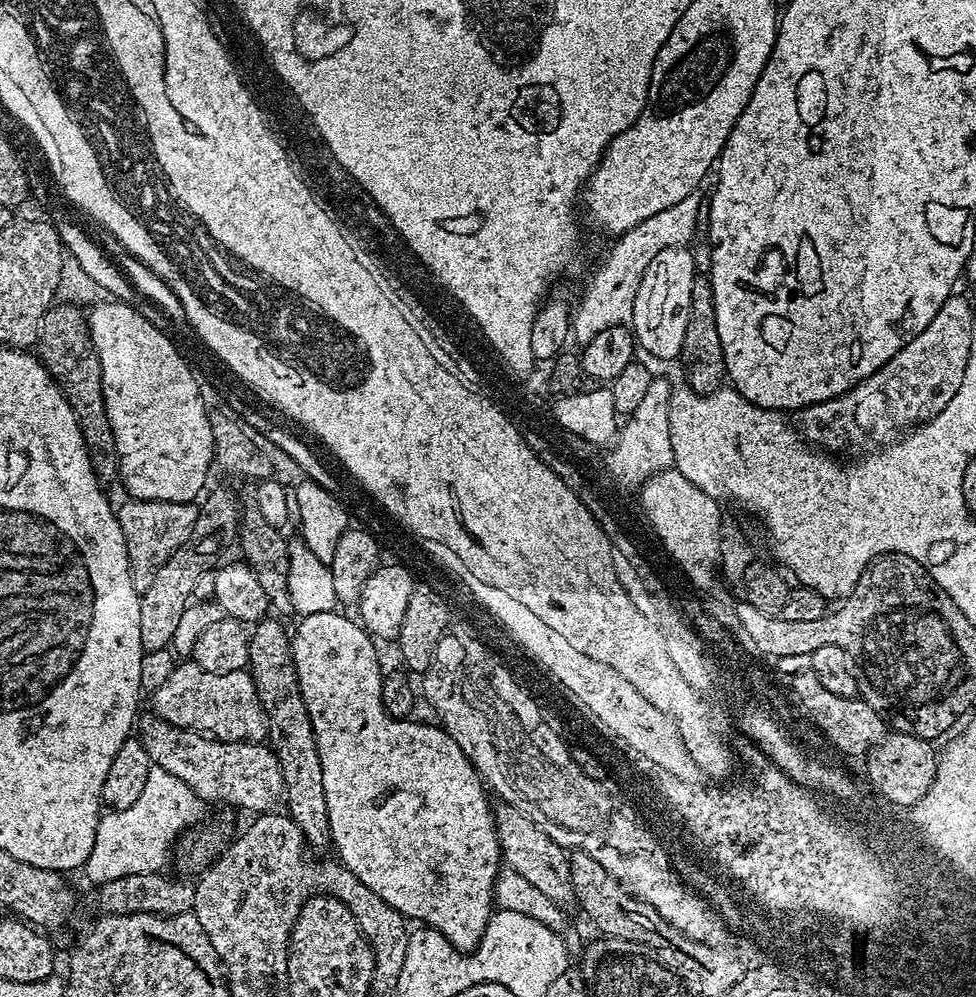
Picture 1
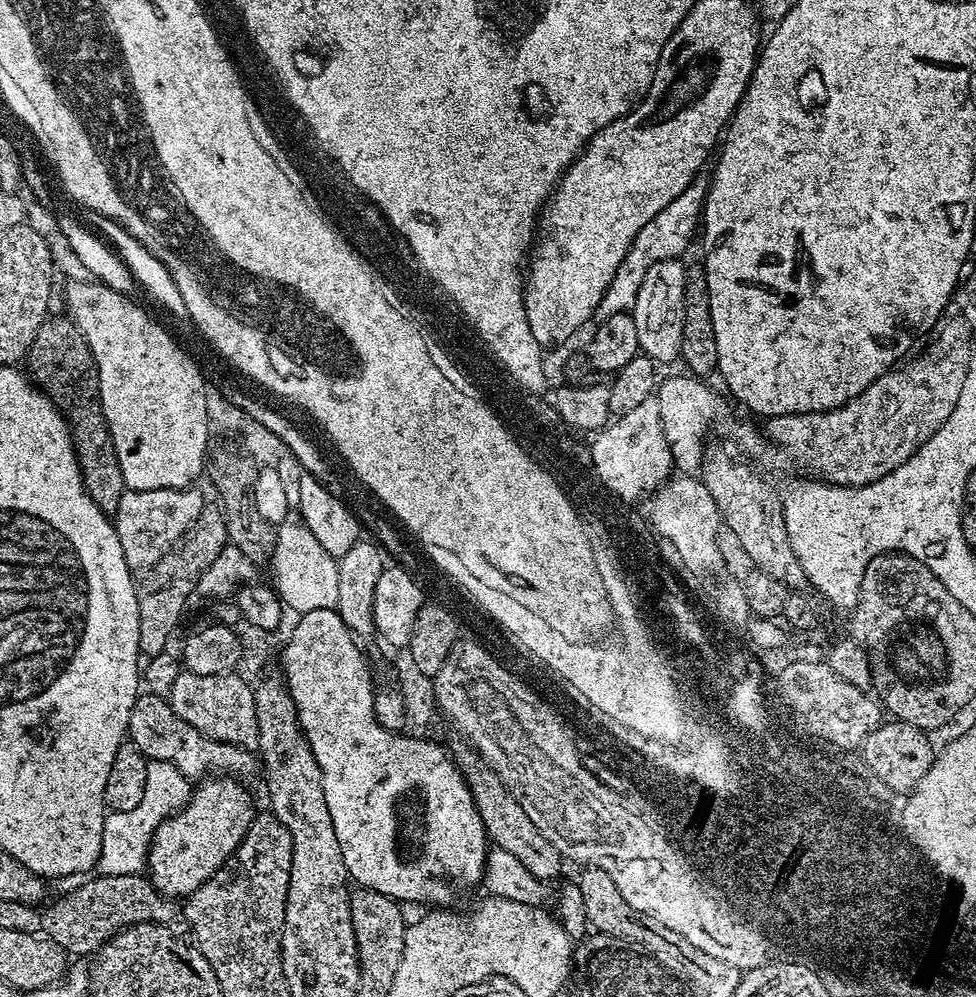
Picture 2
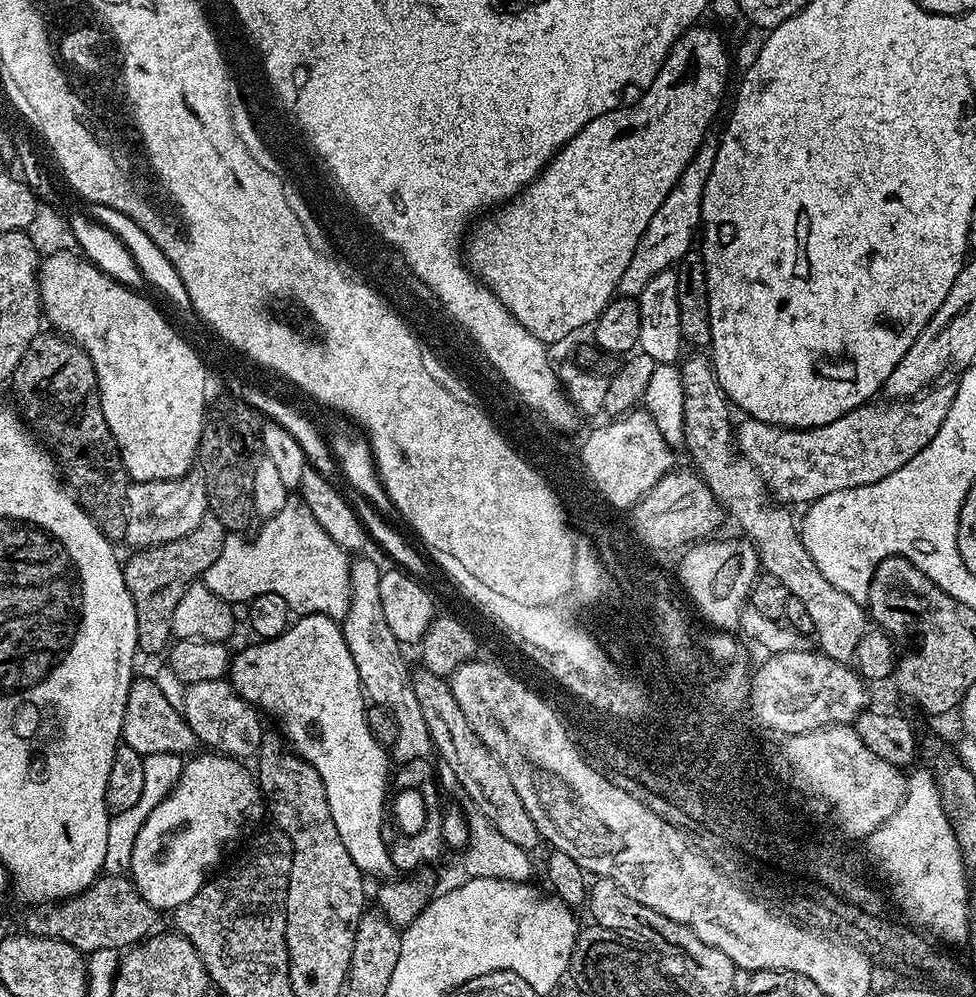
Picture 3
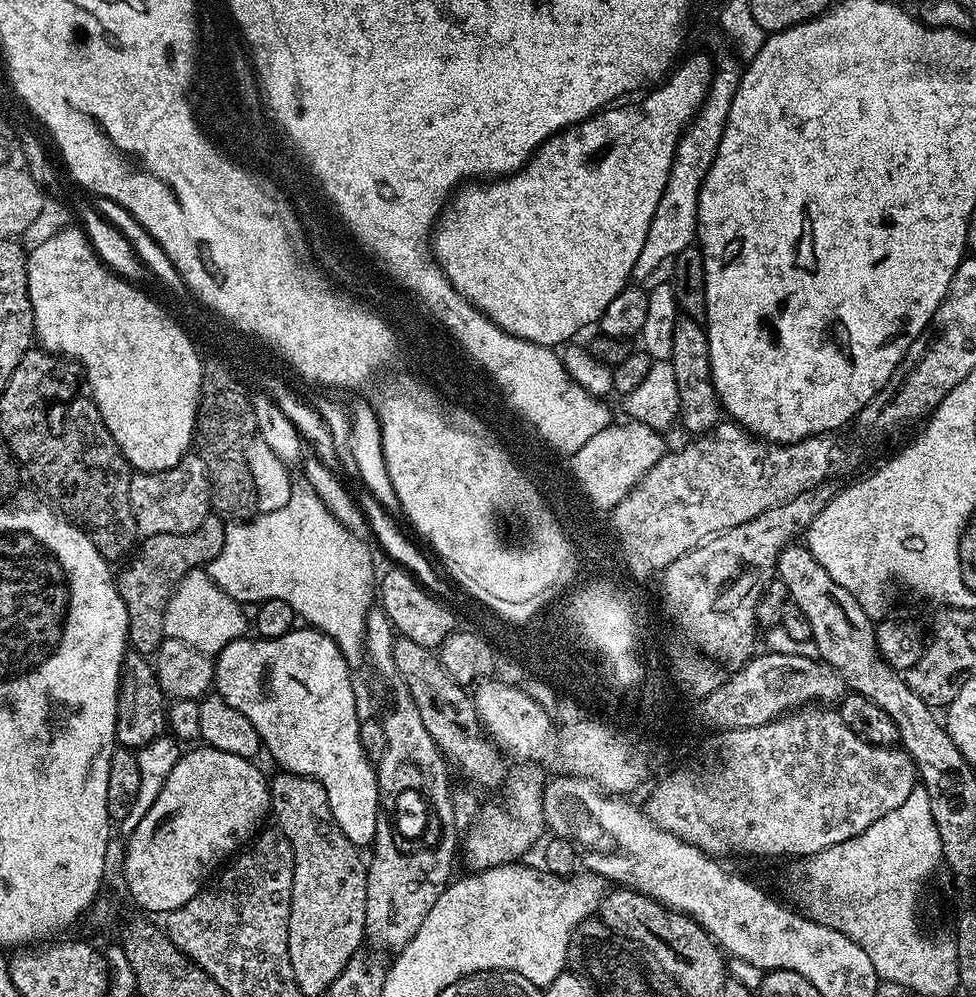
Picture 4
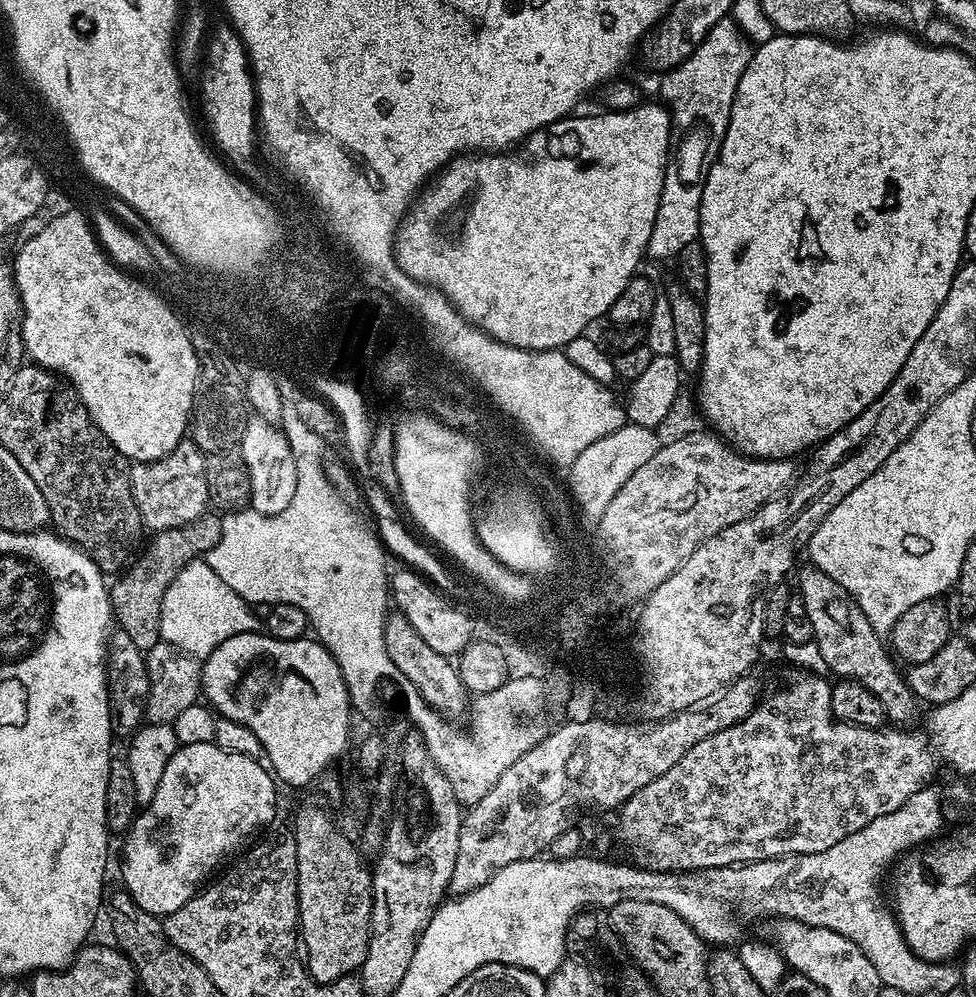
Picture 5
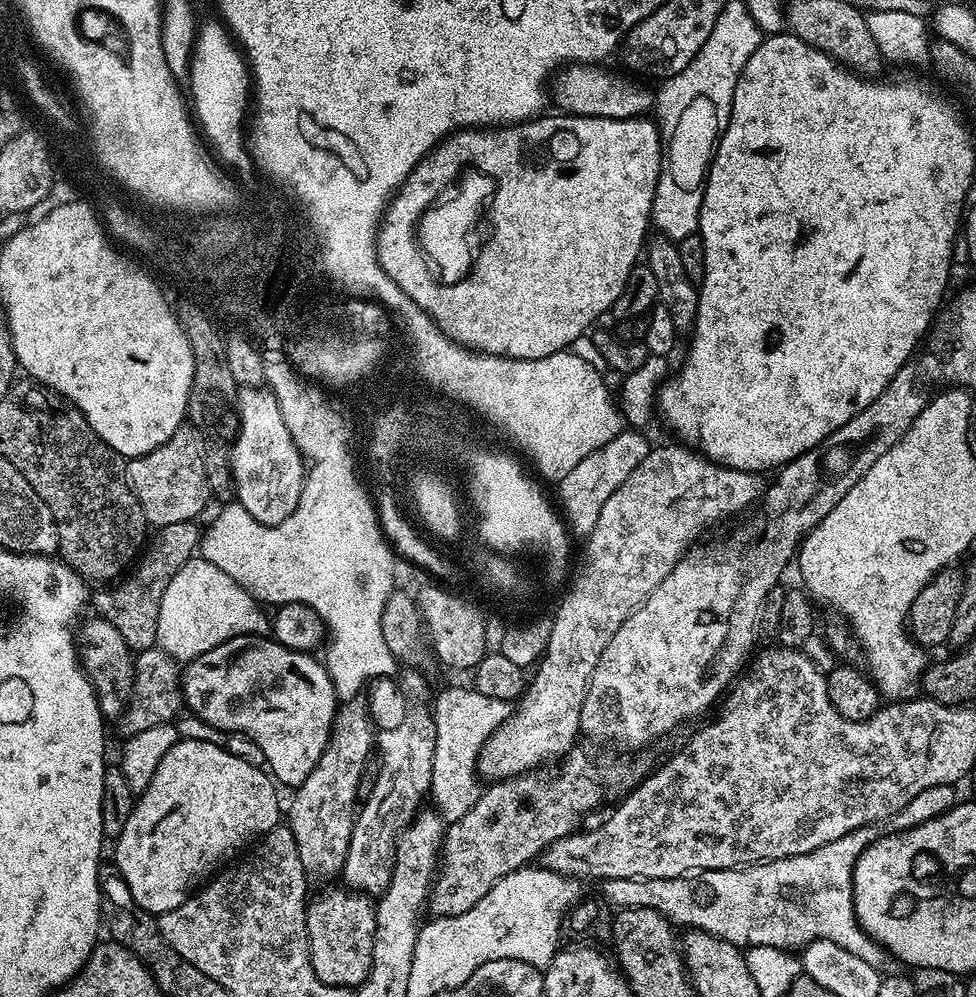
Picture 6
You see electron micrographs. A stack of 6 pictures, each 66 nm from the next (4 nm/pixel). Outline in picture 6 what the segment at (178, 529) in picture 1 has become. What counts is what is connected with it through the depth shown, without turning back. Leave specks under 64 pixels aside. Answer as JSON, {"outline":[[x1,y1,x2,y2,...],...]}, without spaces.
{"outline":[[183,423,162,446,150,450,150,454,127,461,128,484,134,490,149,525,157,529,174,522,196,520,199,512,210,501,208,475,204,469,206,449,200,431,193,424]]}

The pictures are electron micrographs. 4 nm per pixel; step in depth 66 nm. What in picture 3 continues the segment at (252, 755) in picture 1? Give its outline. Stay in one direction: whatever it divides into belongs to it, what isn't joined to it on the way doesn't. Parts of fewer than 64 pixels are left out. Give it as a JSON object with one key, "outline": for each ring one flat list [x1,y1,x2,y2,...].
{"outline":[[140,678,133,679,130,686,130,694,128,695,128,705,122,718,120,739,126,746,130,746,130,750,138,750,138,754,142,754,144,757,150,754,184,756,191,753,193,751,191,748,197,747,198,744,196,734,185,720,183,711,170,705,169,700,167,700,163,691,158,688,152,678,146,678,146,680,140,680]]}

